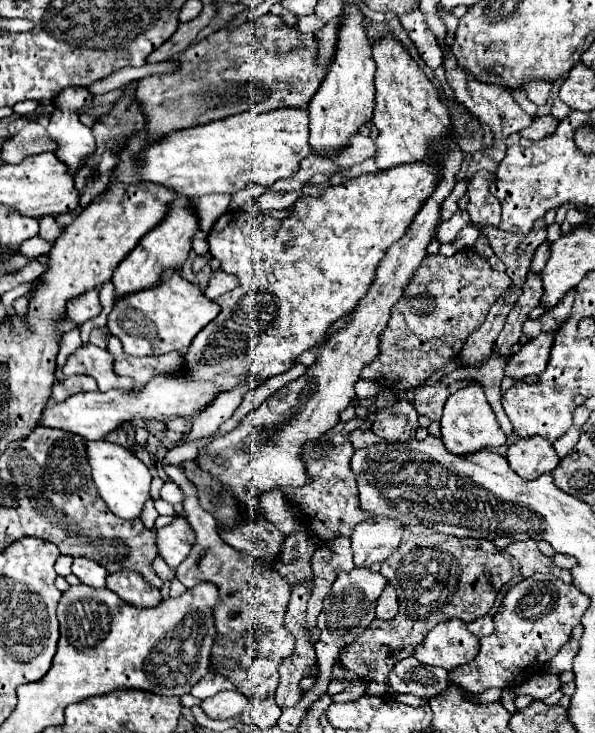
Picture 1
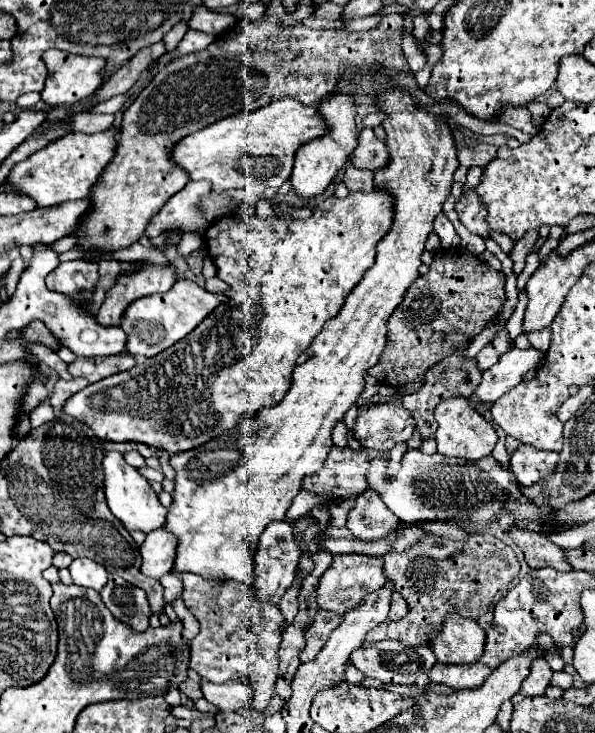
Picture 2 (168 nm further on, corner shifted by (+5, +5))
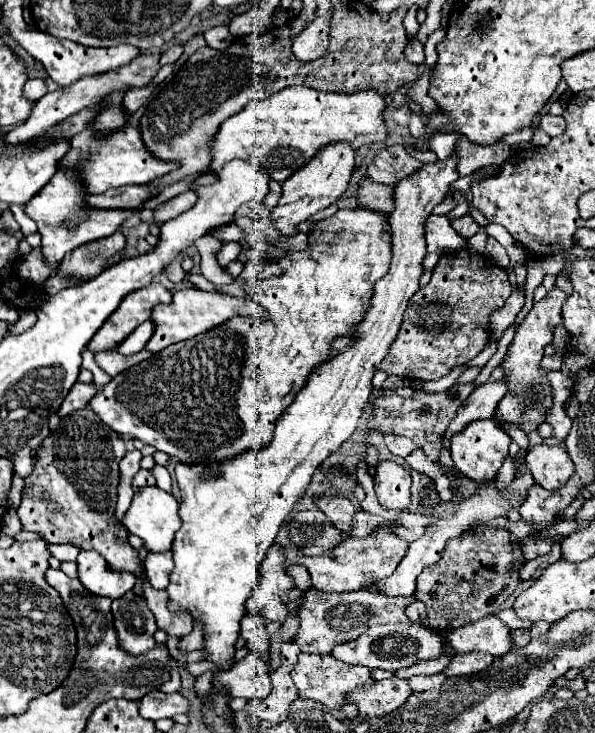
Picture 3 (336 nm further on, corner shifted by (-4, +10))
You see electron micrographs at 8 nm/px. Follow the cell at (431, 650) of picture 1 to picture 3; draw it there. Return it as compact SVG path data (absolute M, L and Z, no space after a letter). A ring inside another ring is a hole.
M487 616L453 630L449 634L449 646L455 652L481 650L491 656L501 656L513 648L511 628L507 628L497 616Z

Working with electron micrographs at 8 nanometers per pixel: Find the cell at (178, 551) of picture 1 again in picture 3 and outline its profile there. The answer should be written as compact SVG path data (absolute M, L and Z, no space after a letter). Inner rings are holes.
M171 552L165 554L147 554L147 580L153 588L165 590L169 586L169 574L173 570L173 556Z

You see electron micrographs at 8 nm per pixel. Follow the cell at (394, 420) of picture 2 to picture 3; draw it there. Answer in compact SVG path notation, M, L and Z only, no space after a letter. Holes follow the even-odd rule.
M385 434L383 438L385 438L385 444L391 450L391 454L397 456L399 460L407 458L413 450L419 448L411 438L401 438L401 436L395 436L395 434Z

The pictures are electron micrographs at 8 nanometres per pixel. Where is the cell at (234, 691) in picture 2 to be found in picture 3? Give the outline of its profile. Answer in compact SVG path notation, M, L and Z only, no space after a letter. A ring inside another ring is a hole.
M249 652L231 670L219 672L215 682L223 684L231 696L243 696L247 700L261 700L271 690L269 666L257 652Z

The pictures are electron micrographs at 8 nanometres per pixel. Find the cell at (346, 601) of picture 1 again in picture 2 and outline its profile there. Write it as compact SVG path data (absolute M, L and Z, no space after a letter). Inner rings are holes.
M334 555L332 567L324 571L318 583L318 605L336 615L346 615L348 611L360 607L364 599L386 585L386 577L382 573L382 559L368 555Z

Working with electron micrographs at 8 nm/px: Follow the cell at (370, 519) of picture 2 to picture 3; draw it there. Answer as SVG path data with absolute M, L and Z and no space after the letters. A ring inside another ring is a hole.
M381 460L375 468L375 492L383 508L405 510L411 506L409 500L411 474L407 468L393 460Z

